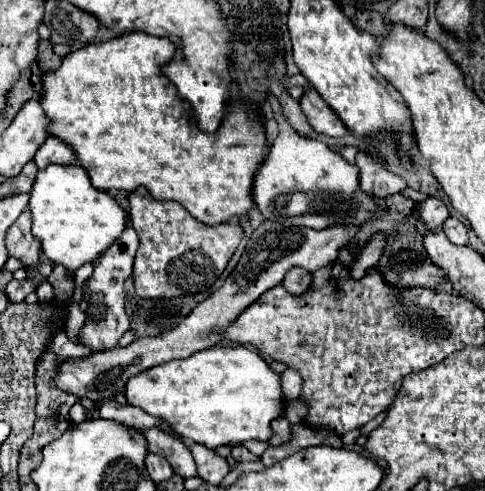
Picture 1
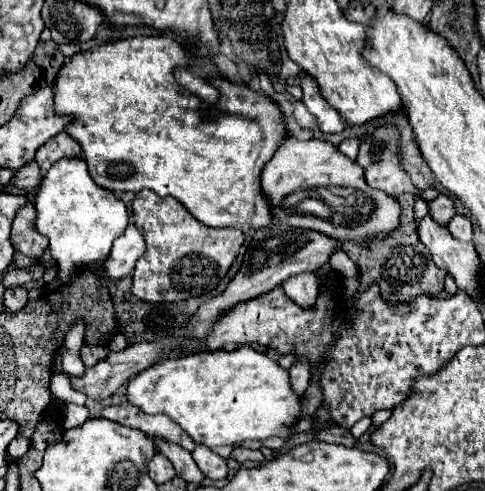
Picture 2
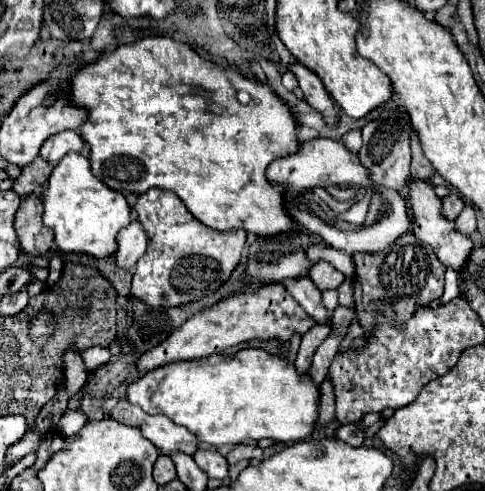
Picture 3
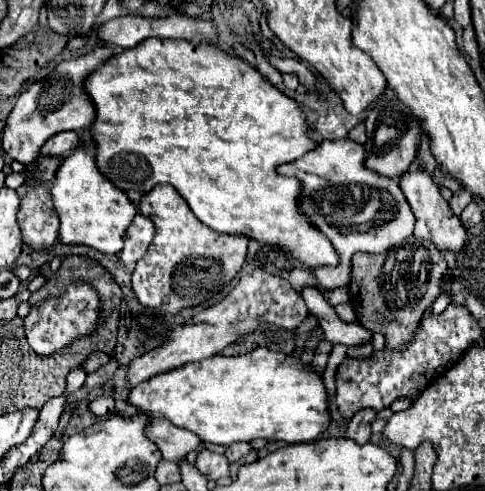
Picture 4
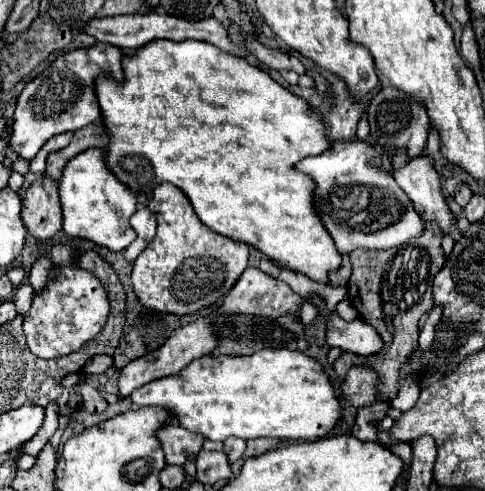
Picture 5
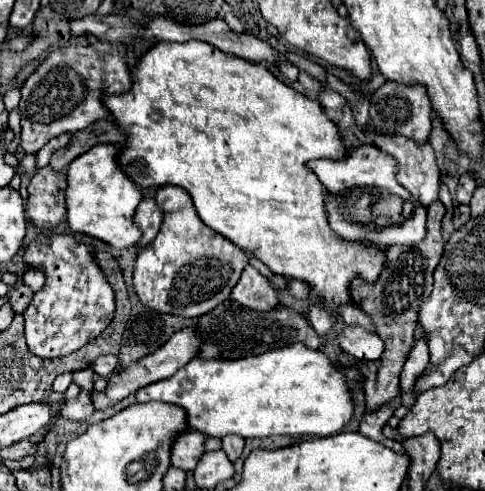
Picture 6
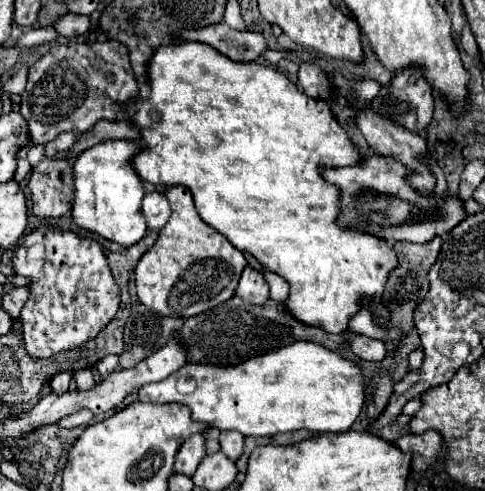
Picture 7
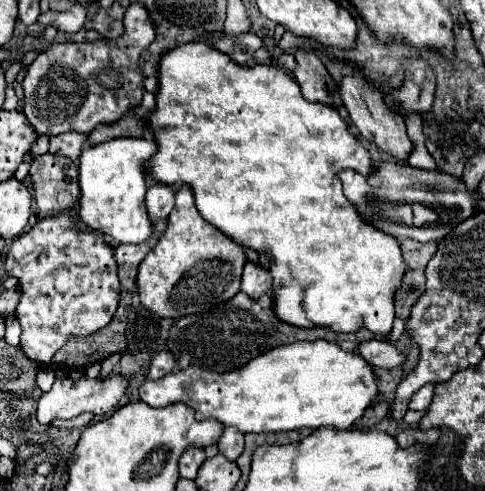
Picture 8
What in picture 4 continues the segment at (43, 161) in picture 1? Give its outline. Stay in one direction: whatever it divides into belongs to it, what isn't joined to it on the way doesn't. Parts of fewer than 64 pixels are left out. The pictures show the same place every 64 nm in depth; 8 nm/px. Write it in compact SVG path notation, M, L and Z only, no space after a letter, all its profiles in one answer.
M60 132L52 136L44 146L40 156L58 156L58 154L70 154L78 146L80 138L76 132Z

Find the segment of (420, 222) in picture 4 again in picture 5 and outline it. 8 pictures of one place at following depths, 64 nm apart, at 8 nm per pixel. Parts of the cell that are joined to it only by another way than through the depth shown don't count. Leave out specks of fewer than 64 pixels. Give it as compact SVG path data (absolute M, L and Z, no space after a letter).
M396 152L396 156L392 156L392 162L396 164L396 172L392 172L394 180L398 182L398 186L408 194L408 198L412 200L414 208L422 214L422 218L428 222L428 220L434 220L440 224L442 232L450 232L450 230L458 230L456 228L456 220L442 196L442 186L440 186L440 178L438 178L438 172L434 168L434 160L426 154L422 156L416 156L412 160L404 160L404 152Z

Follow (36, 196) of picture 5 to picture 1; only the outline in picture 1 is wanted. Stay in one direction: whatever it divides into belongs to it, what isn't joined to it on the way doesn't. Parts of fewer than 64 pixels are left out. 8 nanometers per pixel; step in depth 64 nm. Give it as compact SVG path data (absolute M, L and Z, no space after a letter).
M24 210L6 234L6 246L10 256L22 260L26 268L36 266L40 258L40 244L36 244L30 226L32 226L32 216L28 216L28 210Z

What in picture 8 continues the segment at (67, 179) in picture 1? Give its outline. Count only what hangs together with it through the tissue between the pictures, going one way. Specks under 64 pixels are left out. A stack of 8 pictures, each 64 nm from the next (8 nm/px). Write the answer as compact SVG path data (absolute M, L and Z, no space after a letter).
M120 138L90 146L80 156L80 200L78 216L82 222L102 234L108 234L118 244L142 244L152 236L152 222L144 204L146 168L144 164L156 154L156 142L148 138Z

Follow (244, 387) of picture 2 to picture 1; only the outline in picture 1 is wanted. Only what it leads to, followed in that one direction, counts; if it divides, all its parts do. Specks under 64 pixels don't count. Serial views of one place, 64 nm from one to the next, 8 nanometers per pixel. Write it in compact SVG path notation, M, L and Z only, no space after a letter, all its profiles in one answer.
M216 346L204 352L194 352L190 358L184 360L172 360L168 364L148 368L128 380L126 400L156 418L164 418L186 440L200 442L208 448L218 448L224 444L242 444L246 440L268 440L274 434L272 420L282 418L286 412L280 374L272 372L270 364L260 354L246 346Z

